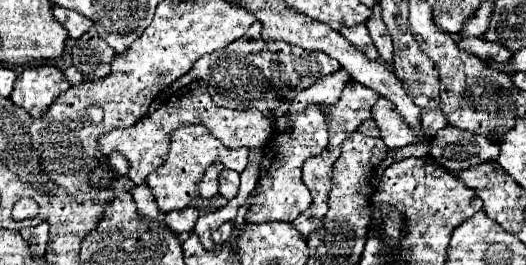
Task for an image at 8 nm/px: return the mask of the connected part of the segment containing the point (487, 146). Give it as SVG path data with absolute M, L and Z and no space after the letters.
M446 126L430 142L430 156L446 170L468 170L498 158L498 144L468 130Z

